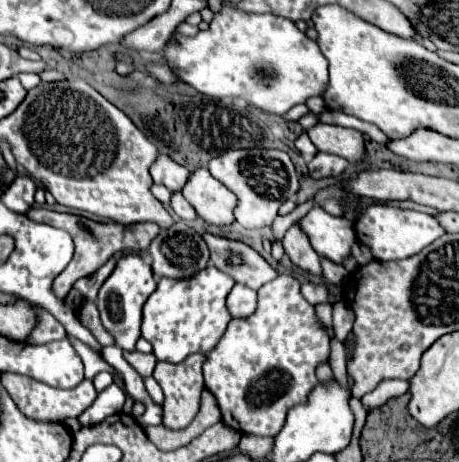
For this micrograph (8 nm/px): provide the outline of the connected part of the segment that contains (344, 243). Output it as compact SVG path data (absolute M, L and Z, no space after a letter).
M312 207L306 217L300 219L300 227L308 235L314 251L334 263L342 263L356 241L352 221L328 215L320 207Z

